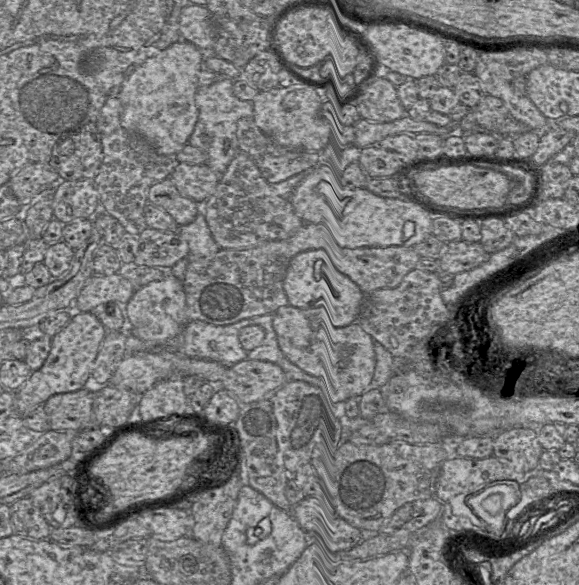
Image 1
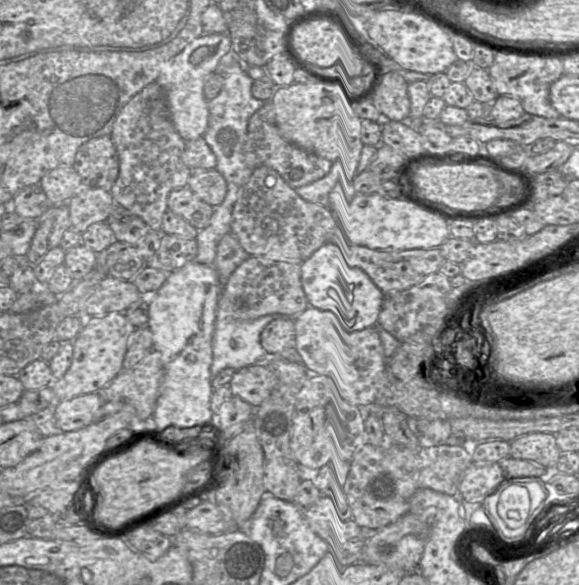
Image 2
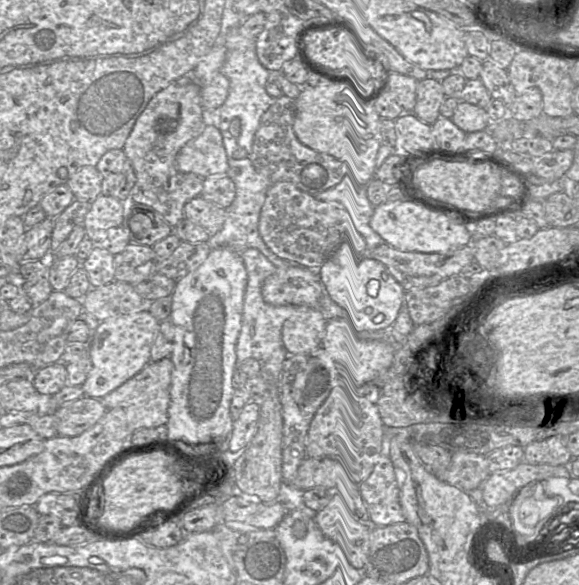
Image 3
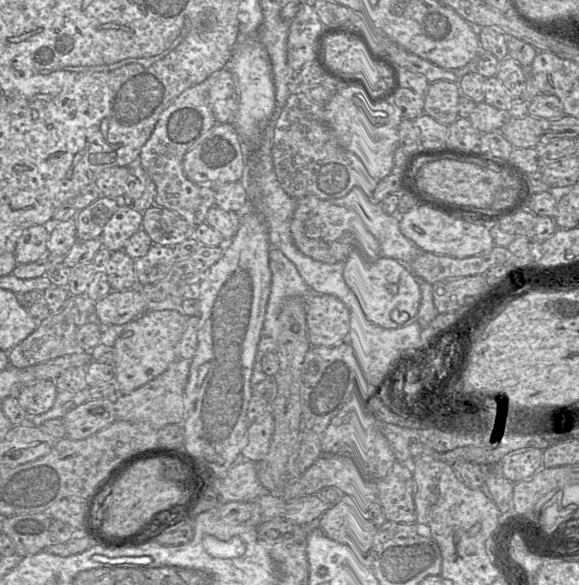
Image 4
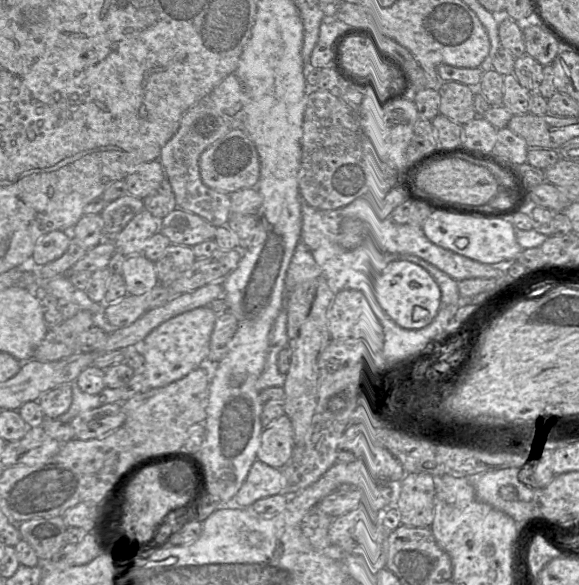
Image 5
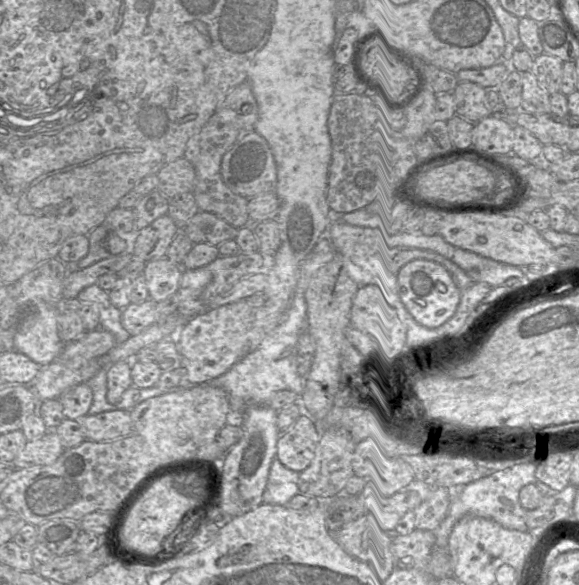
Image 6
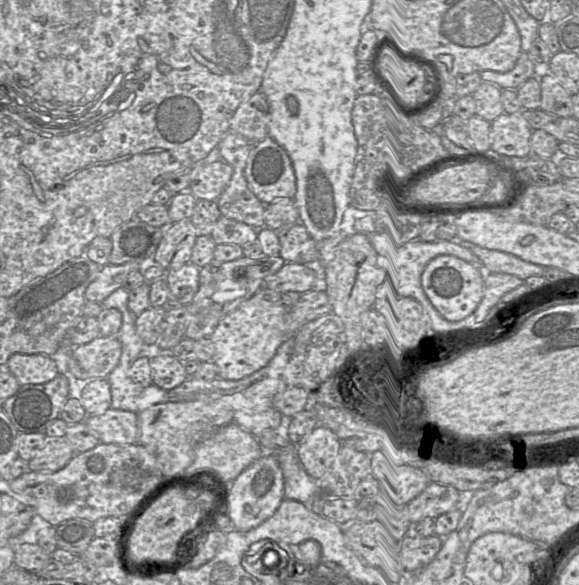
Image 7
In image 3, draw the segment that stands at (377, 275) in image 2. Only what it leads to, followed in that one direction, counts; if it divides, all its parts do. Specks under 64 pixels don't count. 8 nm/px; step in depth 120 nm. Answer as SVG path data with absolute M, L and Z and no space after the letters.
M383 243L372 250L366 249L364 257L377 260L384 264L389 273L396 281L408 290L418 290L428 286L437 285L441 281L459 275L465 266L474 262L474 247L472 243L443 253L422 253L412 251L401 251Z

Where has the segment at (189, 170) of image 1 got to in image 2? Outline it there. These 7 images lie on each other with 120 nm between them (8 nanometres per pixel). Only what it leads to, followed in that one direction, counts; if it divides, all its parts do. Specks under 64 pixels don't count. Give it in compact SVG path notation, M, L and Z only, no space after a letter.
M191 170L187 187L201 200L213 207L219 206L227 194L227 183L216 170Z

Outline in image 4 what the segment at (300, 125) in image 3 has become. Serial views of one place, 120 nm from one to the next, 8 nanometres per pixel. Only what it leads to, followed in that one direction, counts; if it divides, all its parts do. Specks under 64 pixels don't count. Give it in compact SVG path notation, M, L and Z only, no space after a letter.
M347 85L334 92L324 105L324 112L325 121L339 142L359 157L371 177L381 180L392 172L398 126L403 118L391 100L374 103L363 86Z

